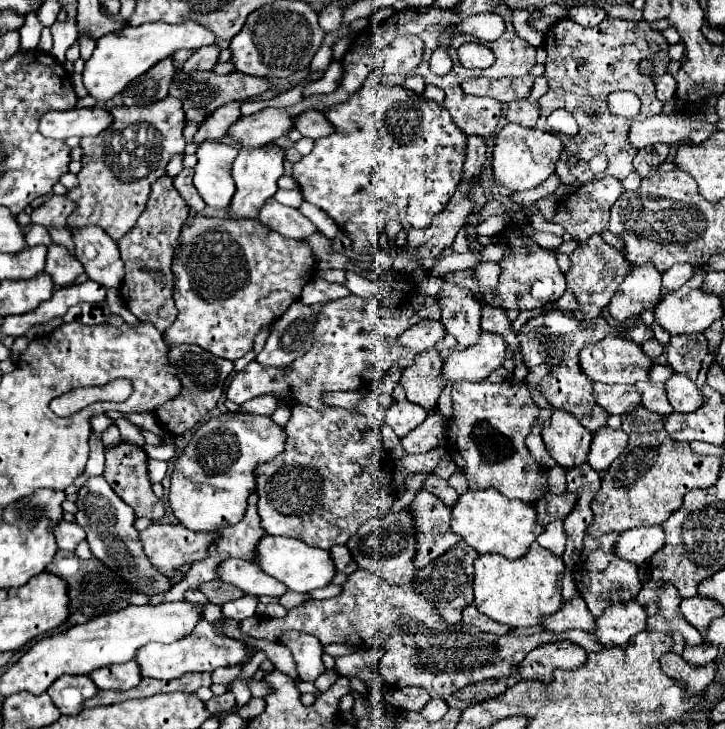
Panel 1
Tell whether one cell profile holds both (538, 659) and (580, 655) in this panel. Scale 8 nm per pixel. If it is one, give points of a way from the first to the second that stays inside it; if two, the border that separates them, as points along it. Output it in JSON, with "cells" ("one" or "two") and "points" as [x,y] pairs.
{"cells":"one","points":[[559,660]]}

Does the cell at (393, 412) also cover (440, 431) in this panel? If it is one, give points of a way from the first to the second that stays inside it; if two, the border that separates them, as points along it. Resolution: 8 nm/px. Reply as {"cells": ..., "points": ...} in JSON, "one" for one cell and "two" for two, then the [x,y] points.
{"cells":"two","points":[[401,440],[404,437],[406,437],[406,435],[409,435],[414,429],[416,429],[416,427],[419,427],[426,420],[426,417],[430,413]]}

